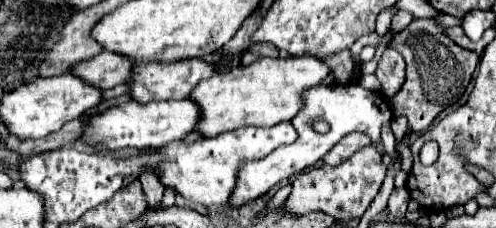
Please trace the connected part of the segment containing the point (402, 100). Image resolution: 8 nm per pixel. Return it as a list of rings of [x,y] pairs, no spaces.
[[[434,18],[412,20],[408,28],[400,30],[392,38],[390,48],[400,52],[406,60],[406,82],[390,100],[392,108],[396,114],[408,118],[408,126],[414,132],[426,132],[432,120],[464,94],[478,66],[478,56],[472,50],[460,48],[454,40],[450,40],[444,28]]]

